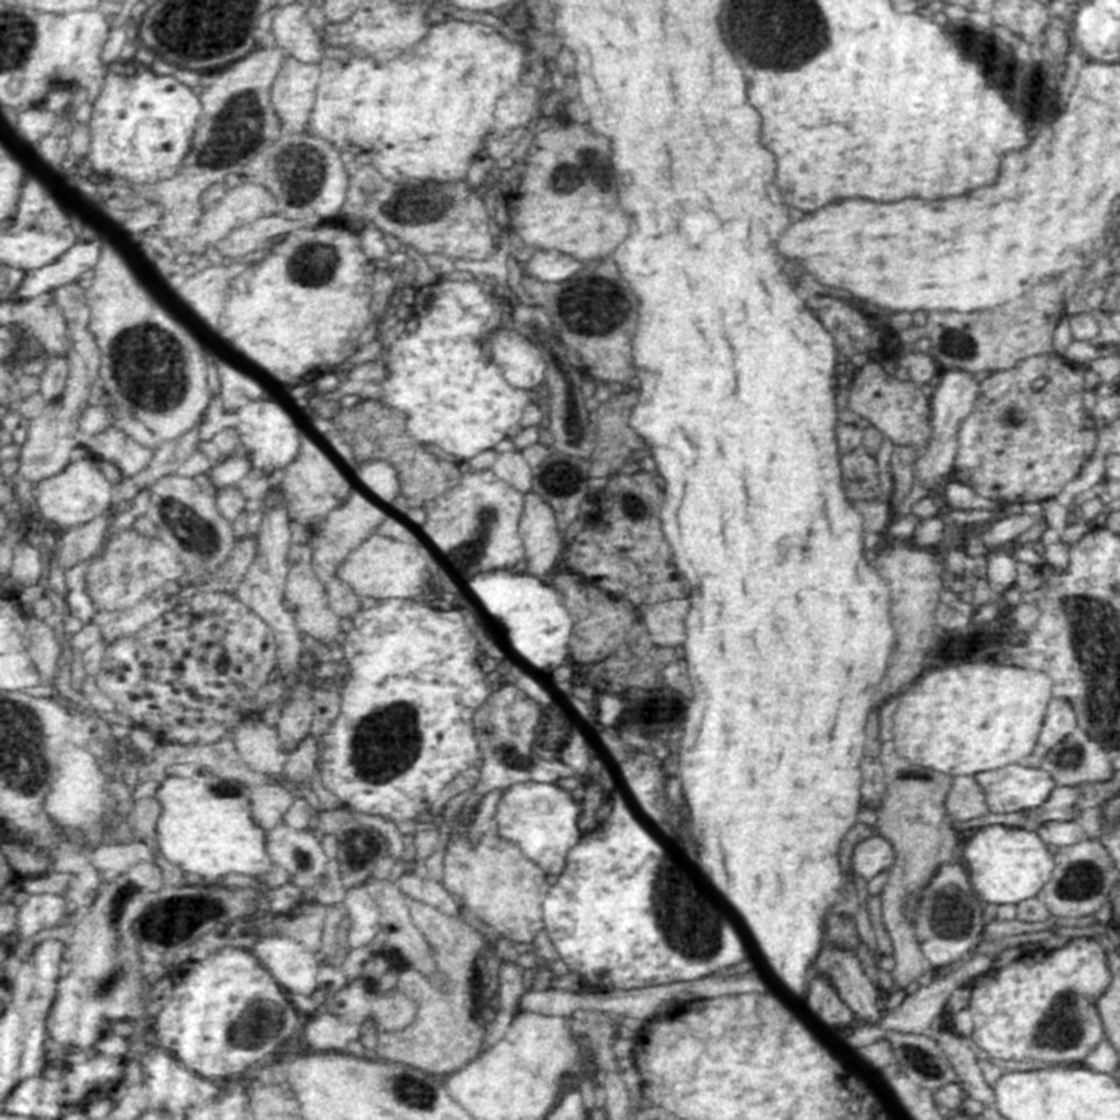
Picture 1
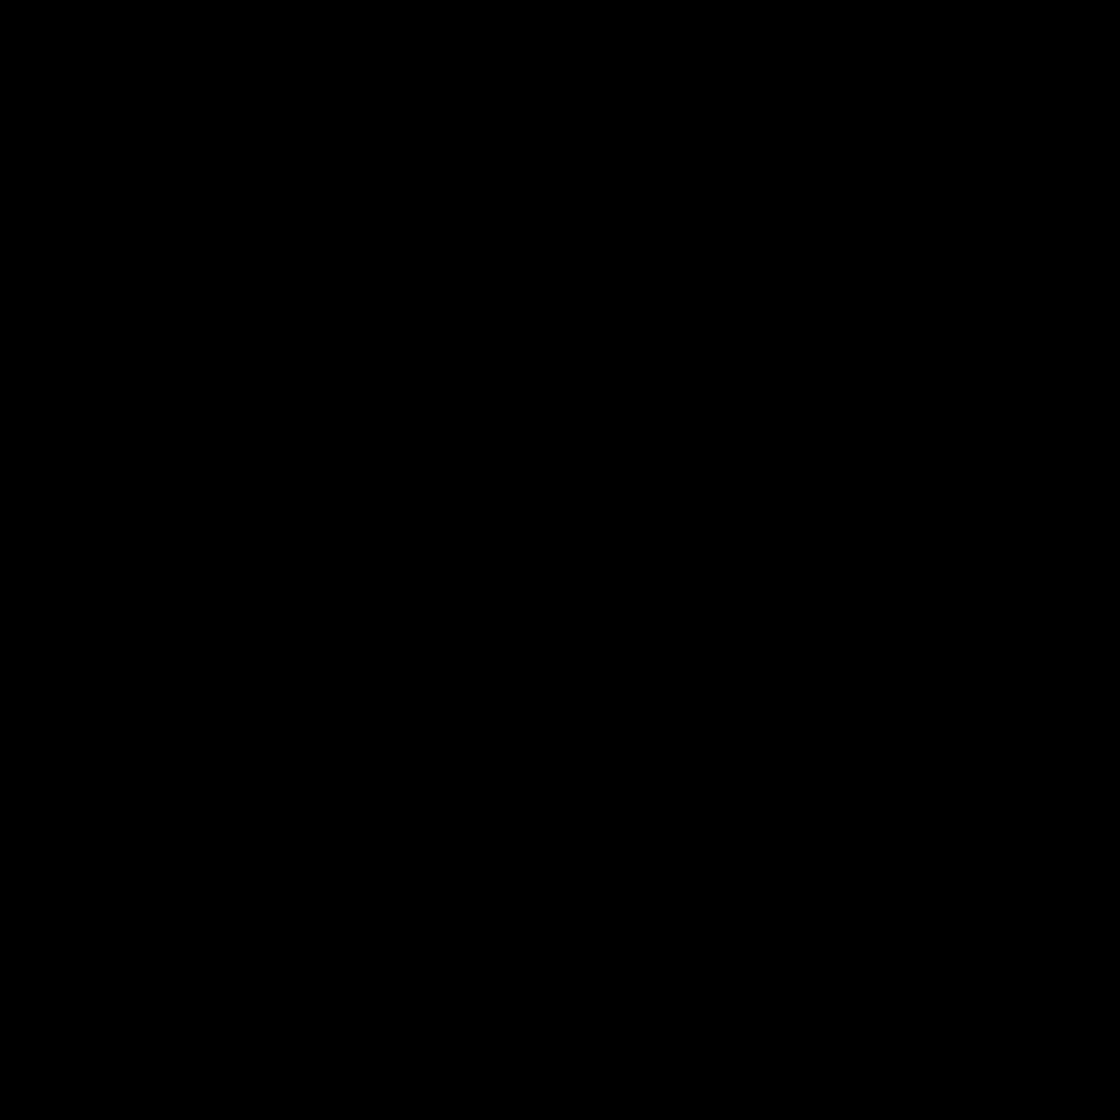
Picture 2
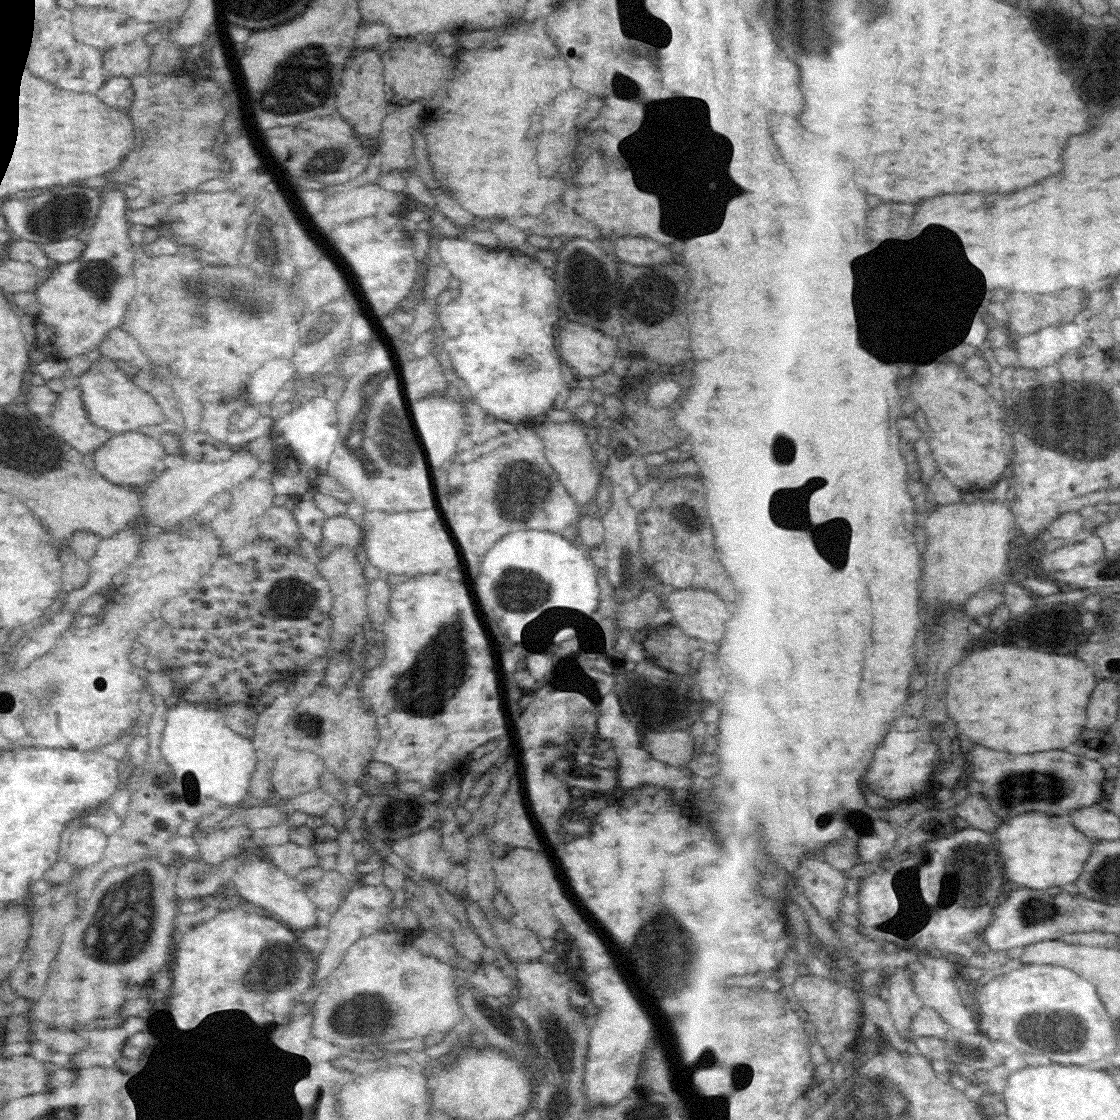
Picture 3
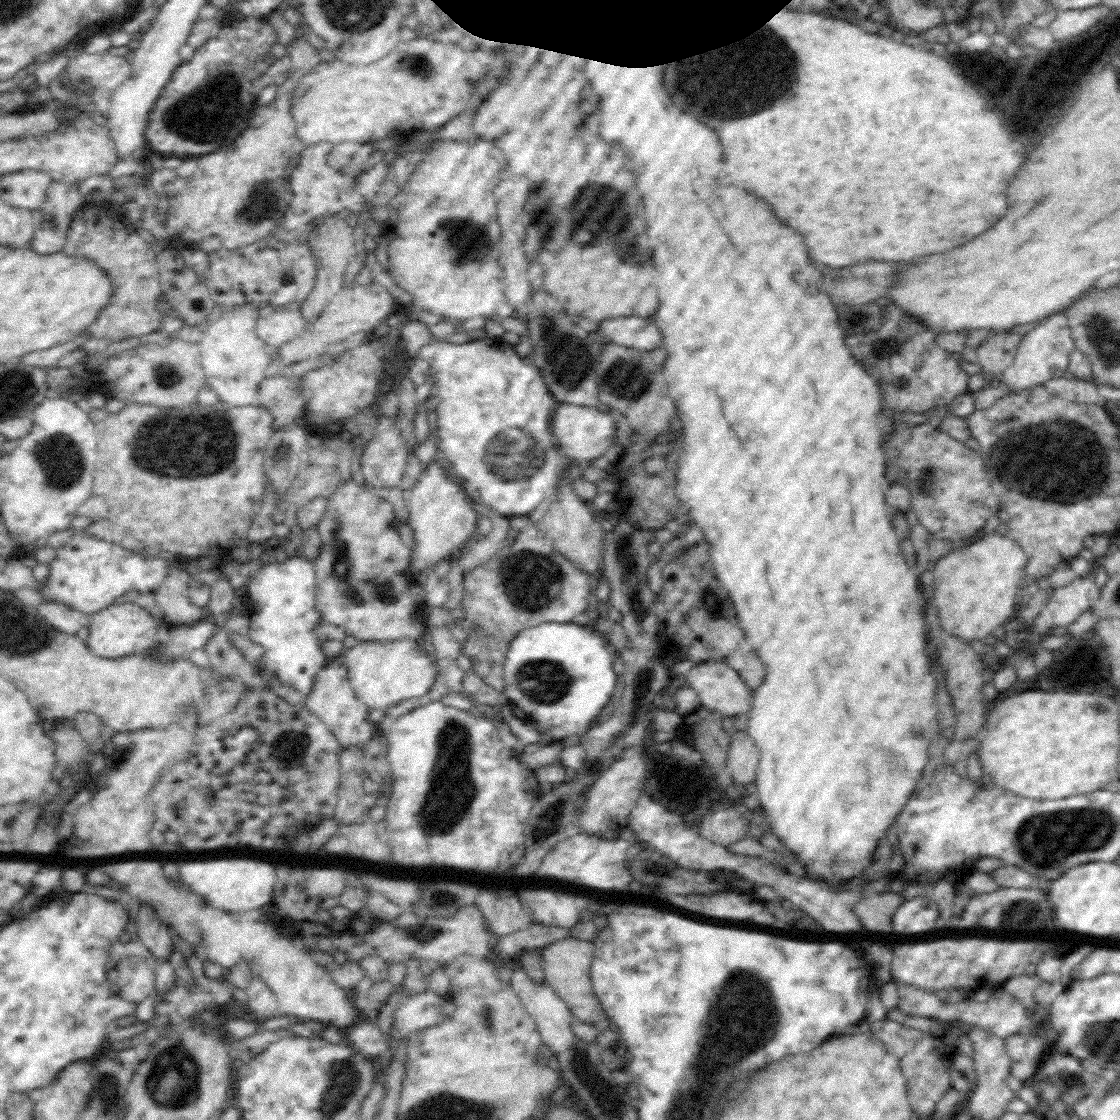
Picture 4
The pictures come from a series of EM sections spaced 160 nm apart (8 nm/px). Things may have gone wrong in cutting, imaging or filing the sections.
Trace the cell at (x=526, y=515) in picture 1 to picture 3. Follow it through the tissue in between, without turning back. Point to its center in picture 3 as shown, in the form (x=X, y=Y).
(x=567, y=451)

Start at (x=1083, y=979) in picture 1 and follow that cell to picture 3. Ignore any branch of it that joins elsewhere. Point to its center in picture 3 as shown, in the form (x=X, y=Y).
(x=1048, y=1011)

